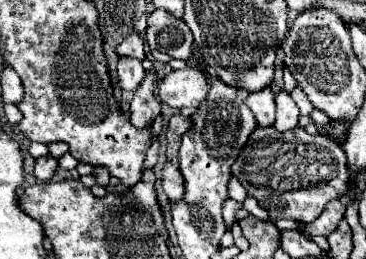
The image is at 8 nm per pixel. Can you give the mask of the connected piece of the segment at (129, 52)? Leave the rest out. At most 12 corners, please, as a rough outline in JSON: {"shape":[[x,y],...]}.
{"shape":[[128,34],[118,46],[120,58],[144,60],[144,42]]}

